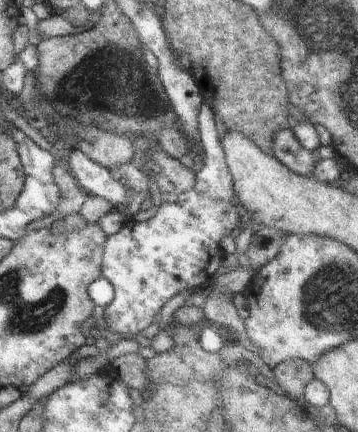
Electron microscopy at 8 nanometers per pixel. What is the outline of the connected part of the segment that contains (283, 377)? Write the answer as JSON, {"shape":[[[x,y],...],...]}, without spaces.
{"shape":[[[293,359],[272,368],[272,376],[291,400],[306,400],[304,390],[314,378],[314,367],[303,359]]]}

